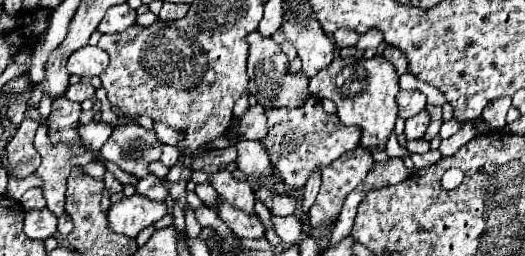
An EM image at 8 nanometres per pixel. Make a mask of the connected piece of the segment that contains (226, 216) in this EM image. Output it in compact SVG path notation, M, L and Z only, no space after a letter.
M223 200L219 202L219 212L221 220L241 238L251 238L251 240L259 240L265 238L265 228L259 222L259 218L249 216L237 208L231 208L229 204L225 204Z

